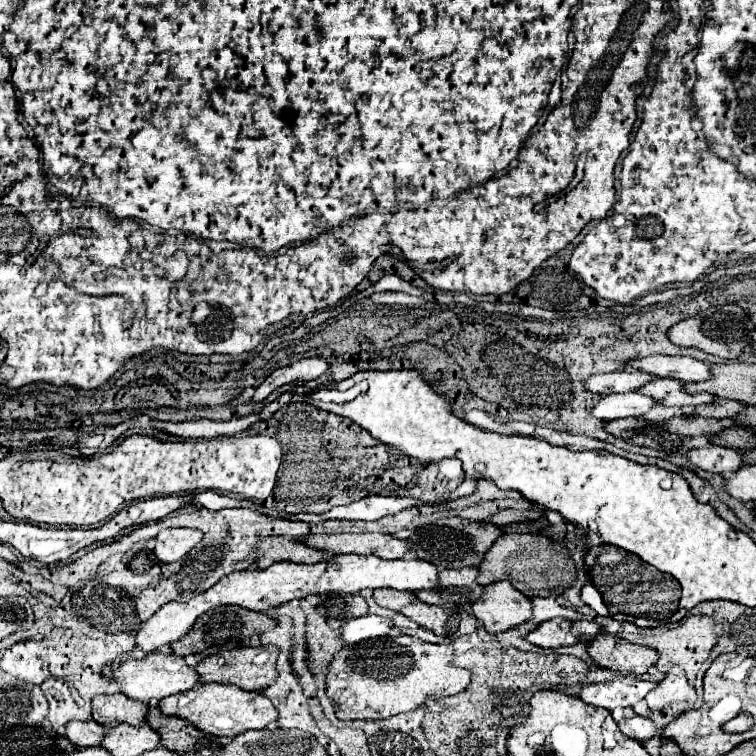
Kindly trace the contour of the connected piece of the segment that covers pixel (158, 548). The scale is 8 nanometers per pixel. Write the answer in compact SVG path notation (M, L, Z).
M165 528L155 536L153 554L161 562L181 560L197 542L201 542L203 532L193 528Z

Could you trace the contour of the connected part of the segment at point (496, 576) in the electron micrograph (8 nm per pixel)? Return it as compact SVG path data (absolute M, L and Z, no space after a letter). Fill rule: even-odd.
M511 533L499 536L489 548L489 552L485 554L477 570L479 570L479 576L477 576L479 584L509 580L519 592L527 594L529 598L559 596L575 582L575 564L567 548L561 544L555 544L553 540L545 538L541 533Z

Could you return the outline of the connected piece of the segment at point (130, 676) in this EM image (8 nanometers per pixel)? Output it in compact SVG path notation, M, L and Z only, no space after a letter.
M151 652L143 656L141 660L135 658L125 658L125 660L115 660L109 662L107 668L103 668L103 674L107 678L113 678L119 684L119 690L131 698L131 700L161 700L171 694L179 694L185 690L191 690L195 684L199 684L197 672L185 664L183 658L173 656L173 654L161 654L161 652Z

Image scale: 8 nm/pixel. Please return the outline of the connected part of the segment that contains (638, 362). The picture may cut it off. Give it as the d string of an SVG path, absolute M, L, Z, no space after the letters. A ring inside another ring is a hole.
M647 356L625 362L627 368L641 370L659 378L673 378L679 382L701 382L707 380L709 364L689 356Z

